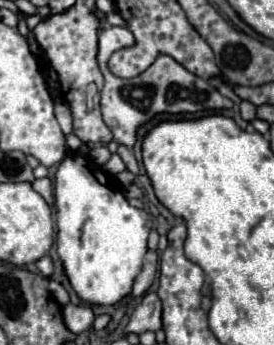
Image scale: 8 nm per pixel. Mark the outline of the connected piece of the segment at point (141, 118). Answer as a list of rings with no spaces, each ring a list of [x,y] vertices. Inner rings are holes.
[[[106,27],[100,31],[98,41],[98,65],[104,75],[104,89],[102,89],[102,117],[104,123],[114,133],[114,139],[126,147],[132,147],[136,141],[136,129],[150,121],[158,113],[196,113],[206,109],[230,109],[232,101],[224,97],[220,91],[212,89],[212,85],[184,69],[178,61],[174,61],[170,55],[158,55],[156,61],[140,75],[132,79],[122,79],[110,73],[108,59],[114,51],[120,51],[124,47],[134,45],[134,35],[126,27]],[[168,91],[168,99],[166,99]]]

